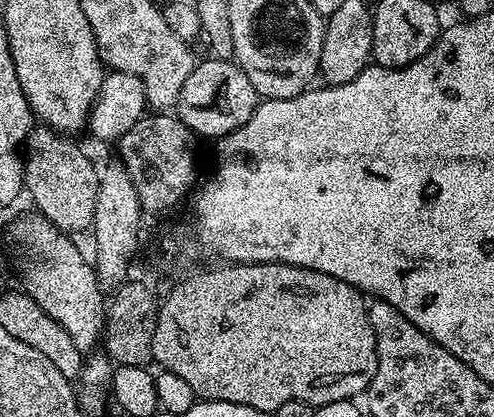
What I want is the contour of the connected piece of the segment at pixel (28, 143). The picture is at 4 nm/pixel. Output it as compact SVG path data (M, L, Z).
M35 125L24 143L24 157L22 160L22 176L24 190L34 201L33 209L43 214L56 229L63 234L78 236L81 230L89 231L94 225L96 212L96 192L98 191L99 167L74 143L67 135L58 133L48 126Z

